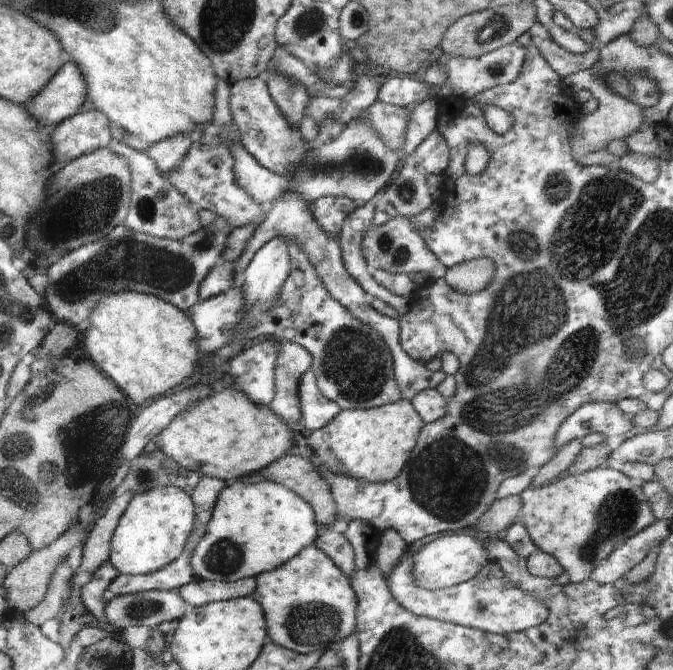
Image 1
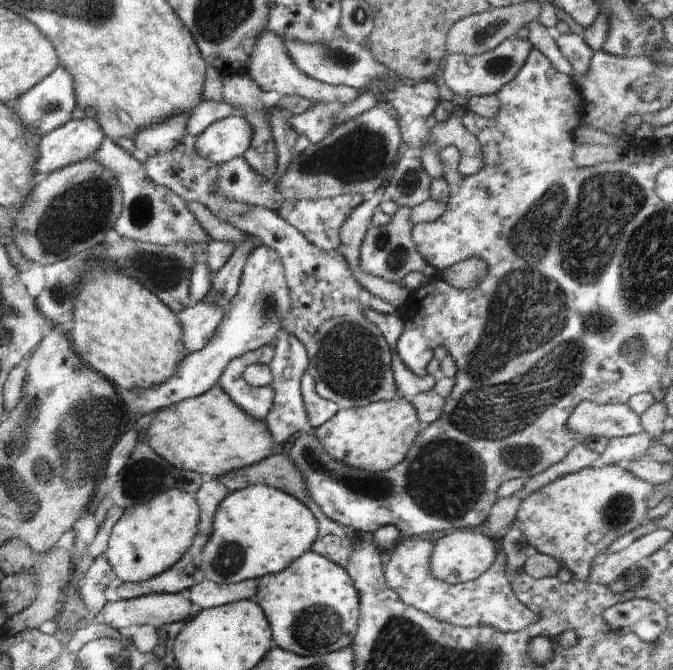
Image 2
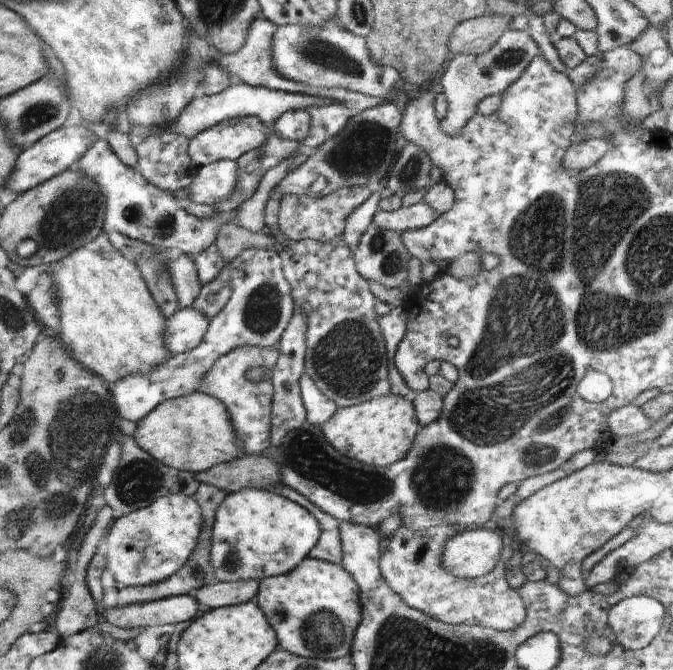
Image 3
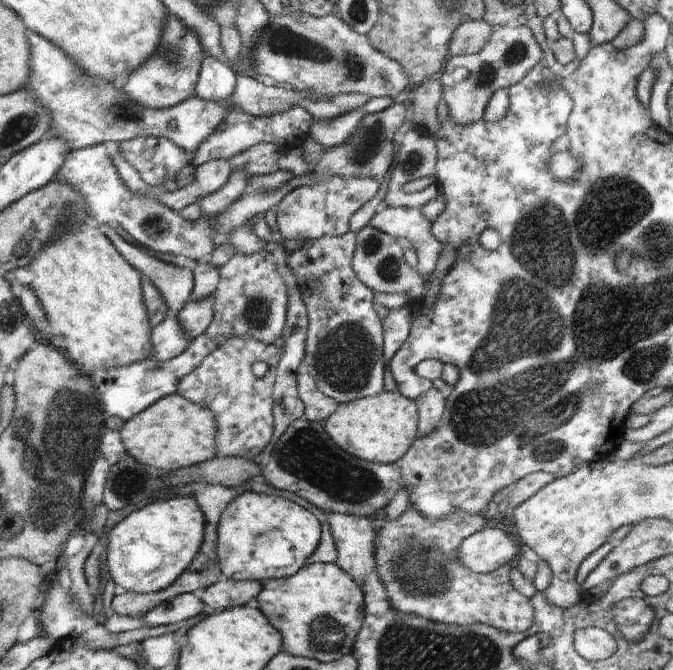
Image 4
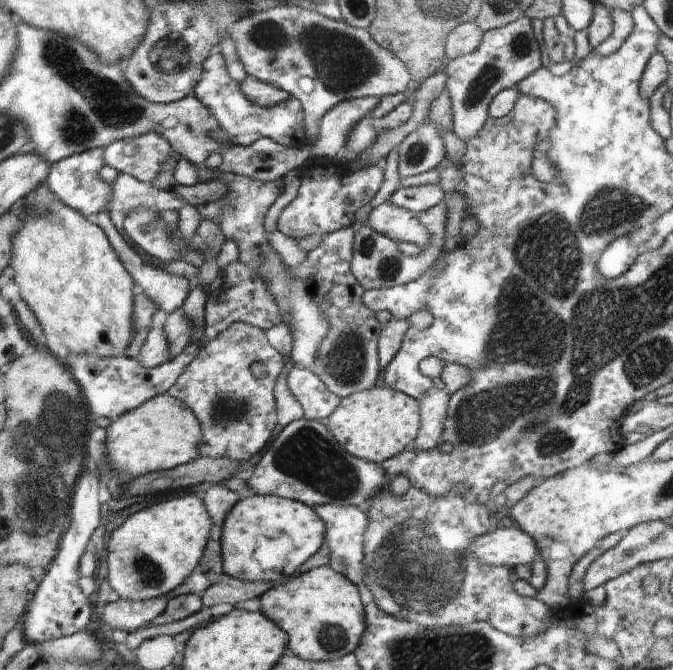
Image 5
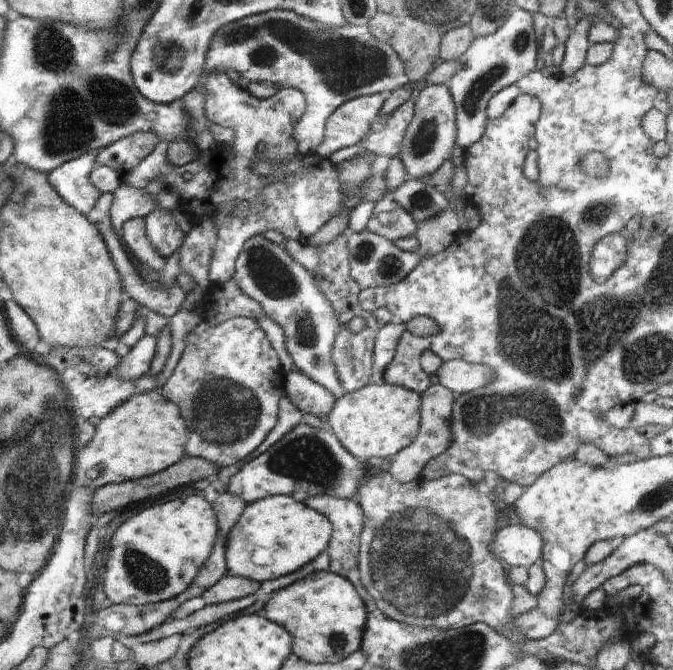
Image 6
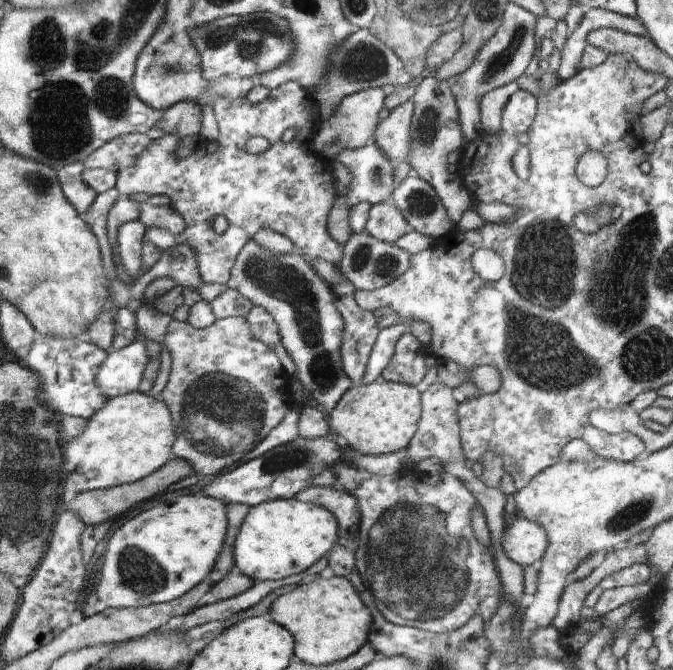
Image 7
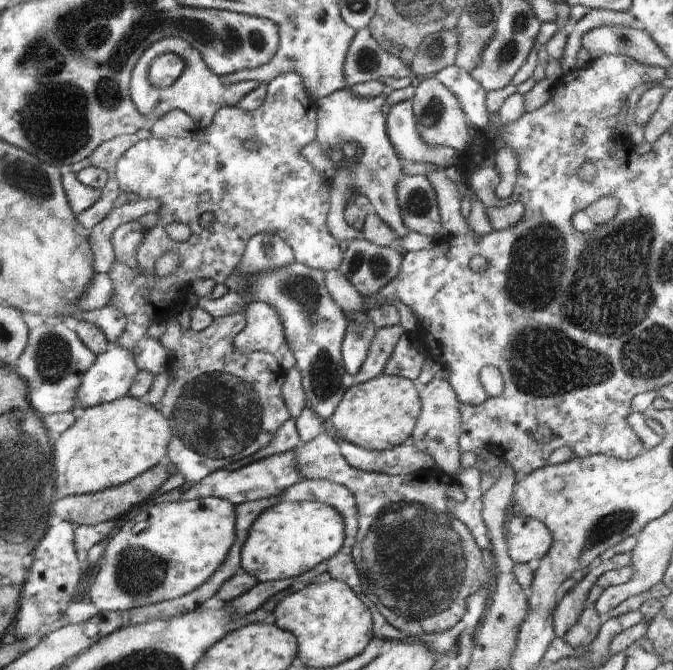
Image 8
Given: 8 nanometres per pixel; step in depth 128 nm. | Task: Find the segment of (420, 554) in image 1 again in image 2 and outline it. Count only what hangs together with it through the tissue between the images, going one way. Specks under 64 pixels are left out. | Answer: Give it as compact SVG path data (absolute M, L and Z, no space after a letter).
M454 529L433 544L429 558L431 575L453 585L473 581L490 568L498 548L498 543L489 536L468 529Z

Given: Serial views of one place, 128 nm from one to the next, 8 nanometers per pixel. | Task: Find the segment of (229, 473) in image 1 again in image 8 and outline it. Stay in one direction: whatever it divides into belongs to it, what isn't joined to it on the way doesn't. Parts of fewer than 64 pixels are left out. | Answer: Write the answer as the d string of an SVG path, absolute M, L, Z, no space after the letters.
M126 396L77 413L74 424L55 441L55 490L58 498L106 490L131 481L166 461L171 439L167 418L156 406Z

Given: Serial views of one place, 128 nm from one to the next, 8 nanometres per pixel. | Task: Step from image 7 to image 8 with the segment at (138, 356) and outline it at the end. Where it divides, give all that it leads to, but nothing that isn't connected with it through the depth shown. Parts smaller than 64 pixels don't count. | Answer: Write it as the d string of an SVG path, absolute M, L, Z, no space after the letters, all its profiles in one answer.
M111 345L103 353L95 355L94 364L84 373L80 383L76 411L81 412L86 407L101 405L128 396L138 371L133 354L125 348Z

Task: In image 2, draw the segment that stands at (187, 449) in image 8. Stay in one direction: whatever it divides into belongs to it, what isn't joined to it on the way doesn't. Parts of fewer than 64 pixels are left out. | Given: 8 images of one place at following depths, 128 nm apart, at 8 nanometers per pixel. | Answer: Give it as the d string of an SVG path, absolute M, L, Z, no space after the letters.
M274 344L269 346L261 346L256 350L247 352L242 356L233 358L224 369L222 376L219 378L218 385L222 387L222 390L228 394L228 396L240 407L245 410L245 413L252 415L254 418L264 420L265 416L270 412L273 405L273 398L275 395L275 390L270 384L263 387L250 386L244 378L242 378L242 372L246 370L247 366L255 364L269 364L272 362L272 357L274 356Z

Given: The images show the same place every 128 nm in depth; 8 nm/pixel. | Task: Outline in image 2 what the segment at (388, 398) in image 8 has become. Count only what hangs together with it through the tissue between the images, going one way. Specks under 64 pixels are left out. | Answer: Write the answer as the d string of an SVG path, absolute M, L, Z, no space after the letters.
M400 397L358 408L339 409L316 428L314 434L335 461L355 469L383 473L402 462L423 427L411 401Z

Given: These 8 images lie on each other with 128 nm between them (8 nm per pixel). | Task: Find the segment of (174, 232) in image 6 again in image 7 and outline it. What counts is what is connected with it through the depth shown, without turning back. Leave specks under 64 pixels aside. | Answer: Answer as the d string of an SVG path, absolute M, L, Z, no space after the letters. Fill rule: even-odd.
M294 81L282 83L275 89L269 90L269 95L262 101L252 104L246 97L231 99L228 97L217 98L212 105L219 135L215 141L201 141L195 152L188 158L176 158L176 148L180 139L170 133L159 139L152 139L147 148L135 163L123 171L116 173L108 169L85 169L82 178L97 194L106 192L116 187L120 196L128 197L138 192L151 196L169 196L170 206L182 215L187 226L180 234L172 234L166 228L152 226L146 229L143 236L142 262L145 272L161 257L161 254L179 244L188 243L196 251L198 270L205 283L225 285L230 278L230 268L235 263L236 256L242 247L252 240L260 229L270 229L284 235L292 241L295 251L306 260L322 259L338 266L343 255L343 246L338 244L328 232L329 212L333 207L337 192L332 181L330 162L324 156L309 151L307 146L310 138L318 132L320 118L316 116L314 100L302 85ZM290 129L297 130L298 137L292 142L285 143L283 134ZM254 135L267 136L270 147L263 153L252 154L246 151L245 144ZM216 216L224 216L228 220L228 228L217 234L212 229L211 220Z

